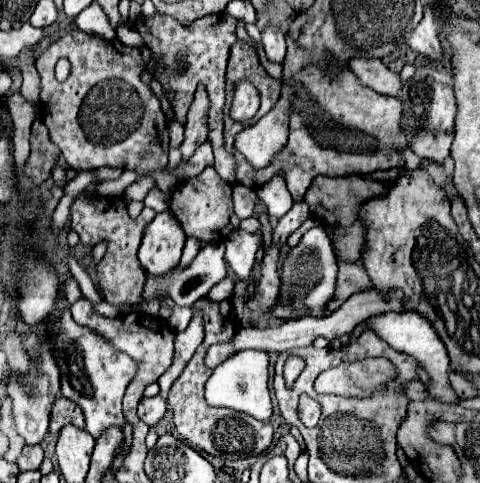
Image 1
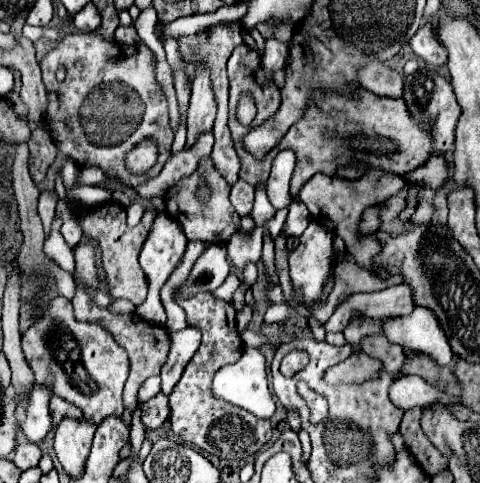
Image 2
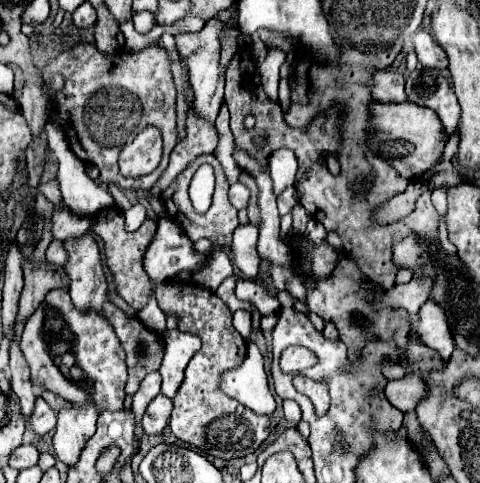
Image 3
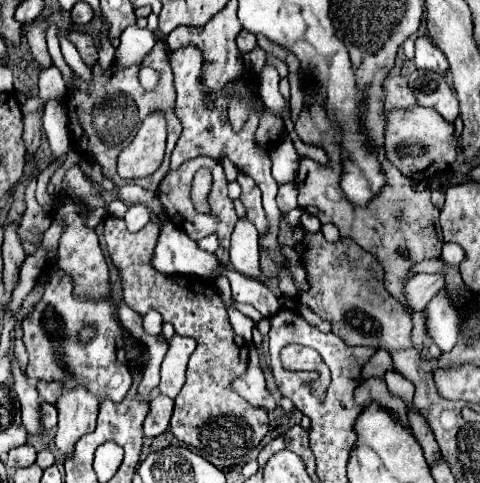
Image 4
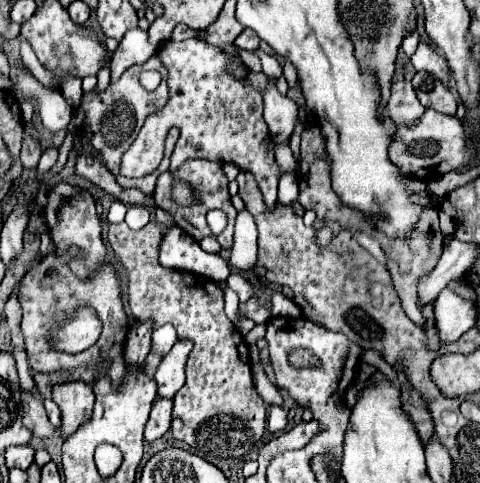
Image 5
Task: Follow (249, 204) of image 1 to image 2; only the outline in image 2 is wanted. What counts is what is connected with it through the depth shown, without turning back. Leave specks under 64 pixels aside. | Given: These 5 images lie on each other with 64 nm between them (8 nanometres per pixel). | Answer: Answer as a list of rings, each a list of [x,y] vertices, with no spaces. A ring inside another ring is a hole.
[[[238,180],[234,186],[232,186],[232,192],[230,192],[230,202],[232,206],[236,208],[236,212],[240,216],[250,215],[255,197],[255,187],[250,186],[248,182],[244,180]]]

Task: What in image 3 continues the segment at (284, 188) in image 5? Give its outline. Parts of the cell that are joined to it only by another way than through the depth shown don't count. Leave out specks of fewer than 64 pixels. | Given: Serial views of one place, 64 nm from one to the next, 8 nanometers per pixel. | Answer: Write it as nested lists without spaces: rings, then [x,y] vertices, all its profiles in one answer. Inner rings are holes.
[[[286,188],[286,190],[278,196],[278,210],[280,210],[280,216],[292,212],[294,206],[296,206],[296,188]]]

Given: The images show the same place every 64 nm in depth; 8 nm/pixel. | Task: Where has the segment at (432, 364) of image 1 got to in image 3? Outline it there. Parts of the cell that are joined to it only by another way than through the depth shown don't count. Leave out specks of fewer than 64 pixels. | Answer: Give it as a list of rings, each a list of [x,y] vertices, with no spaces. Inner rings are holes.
[[[428,300],[424,308],[418,312],[418,322],[412,324],[412,332],[430,348],[438,350],[442,360],[448,360],[454,350],[454,338],[450,332],[446,310],[436,304],[434,300]]]

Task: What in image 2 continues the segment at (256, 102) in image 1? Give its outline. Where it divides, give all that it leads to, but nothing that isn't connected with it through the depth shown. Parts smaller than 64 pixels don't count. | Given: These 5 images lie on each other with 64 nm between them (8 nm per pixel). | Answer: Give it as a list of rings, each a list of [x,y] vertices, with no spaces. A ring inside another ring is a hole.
[[[244,96],[244,98],[240,100],[240,106],[238,106],[238,122],[250,126],[252,120],[254,120],[254,116],[256,116],[254,104],[252,104],[252,100],[250,100],[248,96]]]

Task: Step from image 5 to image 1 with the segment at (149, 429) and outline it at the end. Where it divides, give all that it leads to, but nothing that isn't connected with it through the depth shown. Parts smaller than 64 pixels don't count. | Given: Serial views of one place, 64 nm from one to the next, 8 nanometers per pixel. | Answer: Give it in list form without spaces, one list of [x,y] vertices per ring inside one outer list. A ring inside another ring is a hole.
[[[162,396],[142,398],[142,402],[138,404],[138,416],[148,426],[156,426],[164,418],[164,414],[166,414],[166,400]]]

